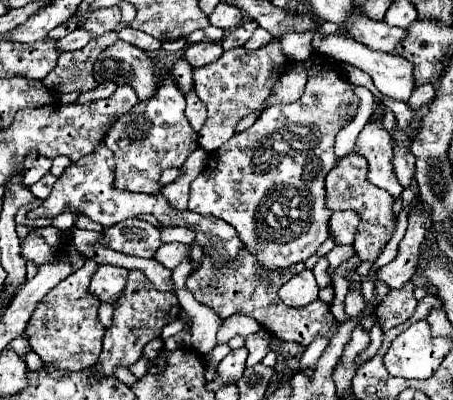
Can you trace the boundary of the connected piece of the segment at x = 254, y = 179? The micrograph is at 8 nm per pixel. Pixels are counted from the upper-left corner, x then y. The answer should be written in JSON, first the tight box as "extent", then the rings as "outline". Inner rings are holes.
{"extent":[189,55,359,275],"outline":[[[315,55],[315,61],[307,59],[303,63],[309,71],[303,97],[289,105],[275,105],[265,109],[253,127],[233,135],[229,143],[211,153],[209,171],[203,171],[191,183],[189,211],[215,215],[233,225],[245,243],[245,249],[257,259],[261,275],[269,275],[299,261],[307,261],[307,257],[317,253],[319,245],[329,237],[331,211],[325,205],[325,175],[337,163],[333,153],[335,135],[343,125],[349,123],[359,103],[353,93],[353,85],[343,77],[337,63],[323,55]]]}

